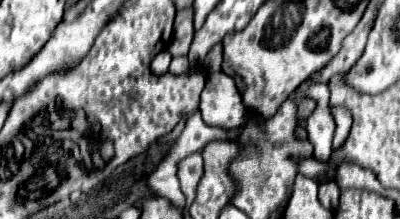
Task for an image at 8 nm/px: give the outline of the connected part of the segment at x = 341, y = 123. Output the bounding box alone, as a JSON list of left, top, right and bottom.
[330,105,352,148]

